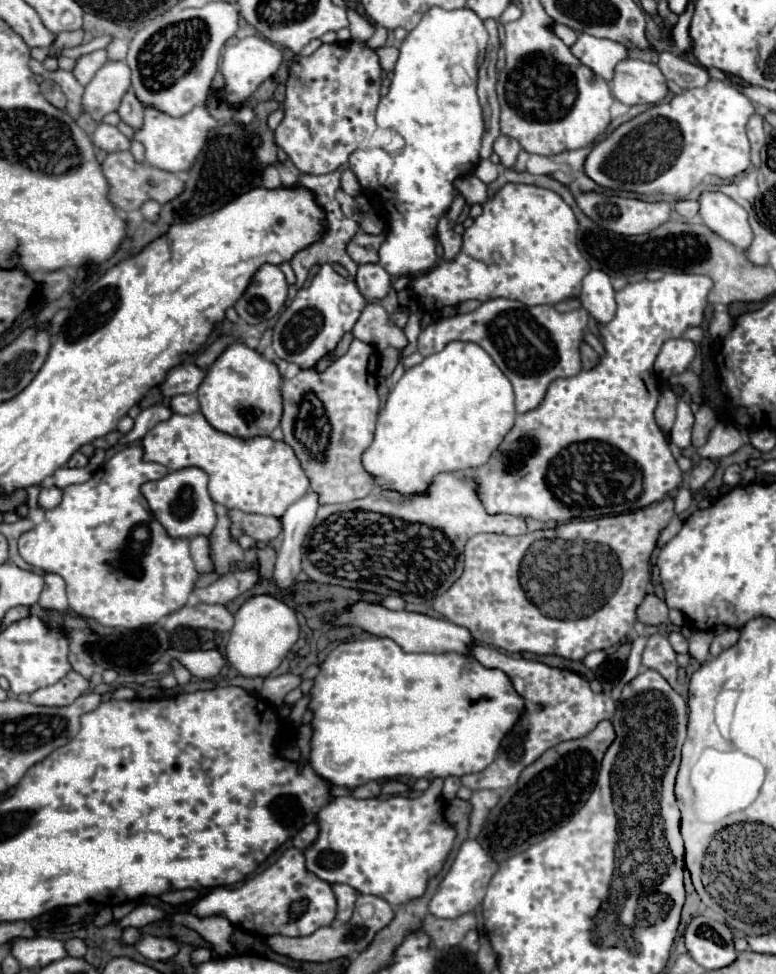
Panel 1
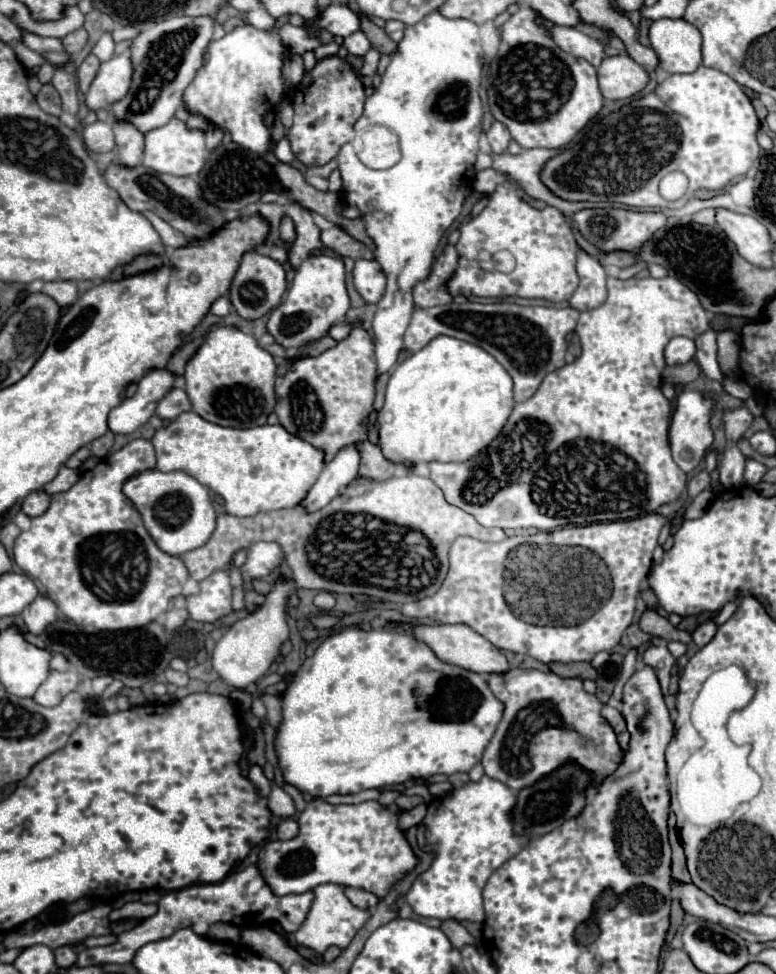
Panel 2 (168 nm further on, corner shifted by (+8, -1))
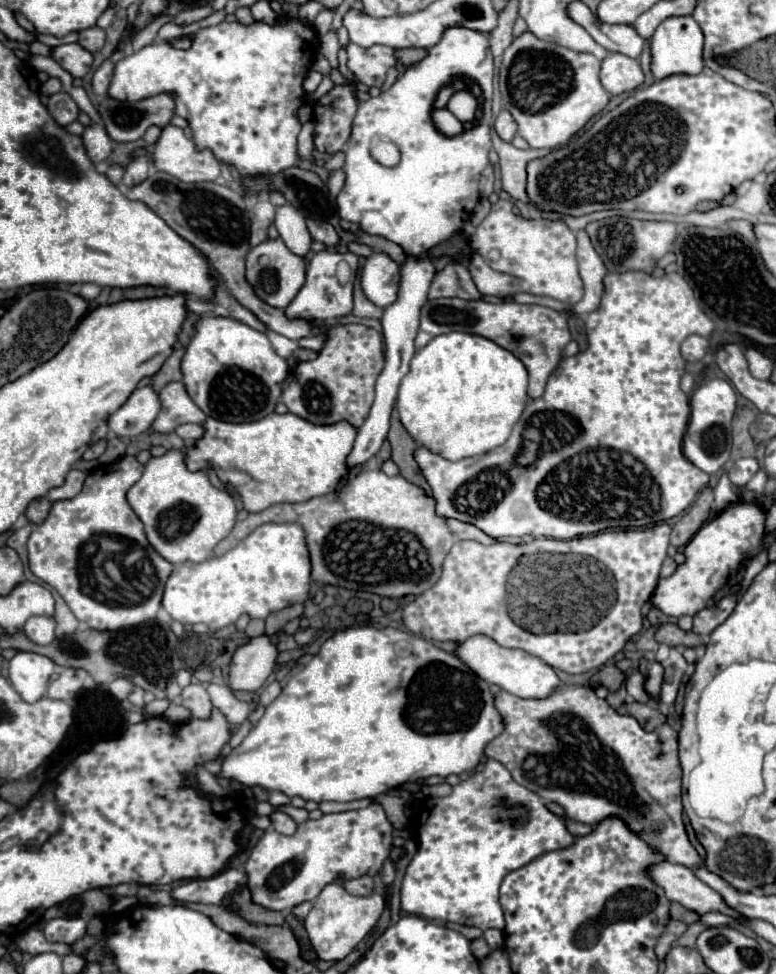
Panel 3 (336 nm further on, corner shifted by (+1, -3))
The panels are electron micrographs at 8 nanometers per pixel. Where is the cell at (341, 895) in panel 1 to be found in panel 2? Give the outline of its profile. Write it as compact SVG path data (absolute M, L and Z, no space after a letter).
M320 884L314 890L314 902L310 906L310 912L306 916L306 920L302 922L302 926L298 928L298 932L294 934L296 942L302 946L308 946L316 952L324 952L330 946L338 946L338 948L346 948L350 944L350 940L356 936L356 932L366 924L366 920L370 918L370 910L358 908L354 906L346 894L344 888L338 884Z

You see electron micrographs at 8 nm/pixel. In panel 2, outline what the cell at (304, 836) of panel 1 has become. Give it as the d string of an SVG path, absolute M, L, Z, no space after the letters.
M288 818L288 820L280 820L278 826L276 826L276 834L280 840L288 840L288 838L294 838L298 834L298 824L296 820Z

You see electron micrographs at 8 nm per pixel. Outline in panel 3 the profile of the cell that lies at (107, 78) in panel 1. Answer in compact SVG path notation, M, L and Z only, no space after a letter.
M281 20L275 26L267 26L267 24L261 24L261 22L253 22L249 26L241 26L239 22L221 22L217 26L209 26L209 28L203 28L203 30L195 32L193 34L193 44L191 44L189 50L175 50L173 46L169 46L167 42L161 40L161 42L155 42L151 46L141 48L139 52L133 52L133 54L125 56L123 60L119 60L115 64L113 80L109 84L107 94L113 100L119 100L119 102L137 102L137 100L143 100L147 96L155 96L159 92L175 92L177 94L175 114L183 116L189 122L189 126L193 130L193 142L197 144L197 148L209 148L215 154L217 160L233 164L241 174L277 174L277 172L281 172L285 168L291 168L291 166L299 164L297 134L301 130L301 122L297 120L297 108L301 106L303 96L305 96L303 78L305 78L305 74L309 70L309 64L313 62L315 50L317 50L317 34L311 28L311 24L307 24L303 20Z

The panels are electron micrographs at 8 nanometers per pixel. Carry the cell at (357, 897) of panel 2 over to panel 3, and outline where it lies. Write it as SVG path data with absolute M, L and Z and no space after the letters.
M361 876L361 878L355 878L355 880L345 880L343 886L353 896L371 896L373 878L371 876Z

